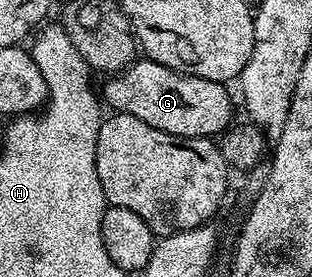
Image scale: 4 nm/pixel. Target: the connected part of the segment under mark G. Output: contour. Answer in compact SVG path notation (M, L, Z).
M137 59L120 75L110 76L106 81L109 82L103 101L108 108L110 105L110 110L135 115L135 119L143 119L143 123L167 135L213 139L224 133L234 120L233 101L222 82L180 74L171 67L163 67L163 63Z

